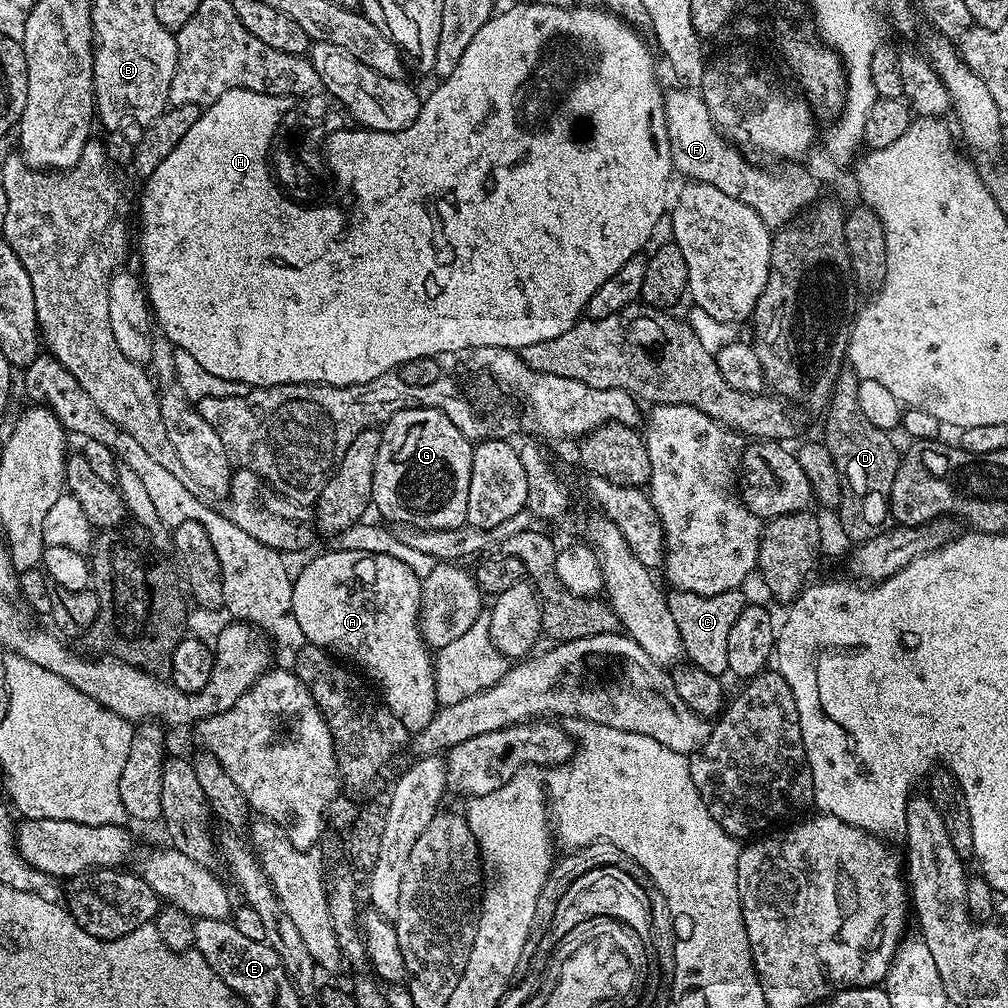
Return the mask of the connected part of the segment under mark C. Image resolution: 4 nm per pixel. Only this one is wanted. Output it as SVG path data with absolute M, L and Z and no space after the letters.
M672 590L667 593L666 602L670 606L672 621L678 625L680 647L685 657L689 656L695 667L706 670L706 674L723 677L728 672L726 658L726 638L738 614L742 614L746 603L743 591L723 592L713 596L699 596L693 592Z

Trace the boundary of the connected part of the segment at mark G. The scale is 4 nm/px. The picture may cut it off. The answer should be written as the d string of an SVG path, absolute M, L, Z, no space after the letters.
M407 408L398 410L386 423L382 425L380 433L382 446L378 446L378 458L374 462L374 478L372 479L372 504L388 520L393 520L393 525L406 528L421 528L422 530L450 530L451 528L463 528L468 523L466 518L466 502L470 498L470 466L472 465L472 449L474 447L469 433L463 432L445 412L439 412L436 408Z

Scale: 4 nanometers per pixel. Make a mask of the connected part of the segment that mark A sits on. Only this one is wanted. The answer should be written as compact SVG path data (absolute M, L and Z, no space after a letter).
M335 551L314 557L300 573L295 573L292 581L293 614L302 626L309 645L323 648L325 652L337 657L345 656L340 657L345 661L353 660L348 662L355 665L369 681L376 680L375 687L379 695L402 722L404 729L409 734L419 734L438 710L434 656L420 627L421 577L416 576L406 562L393 556L373 552Z

